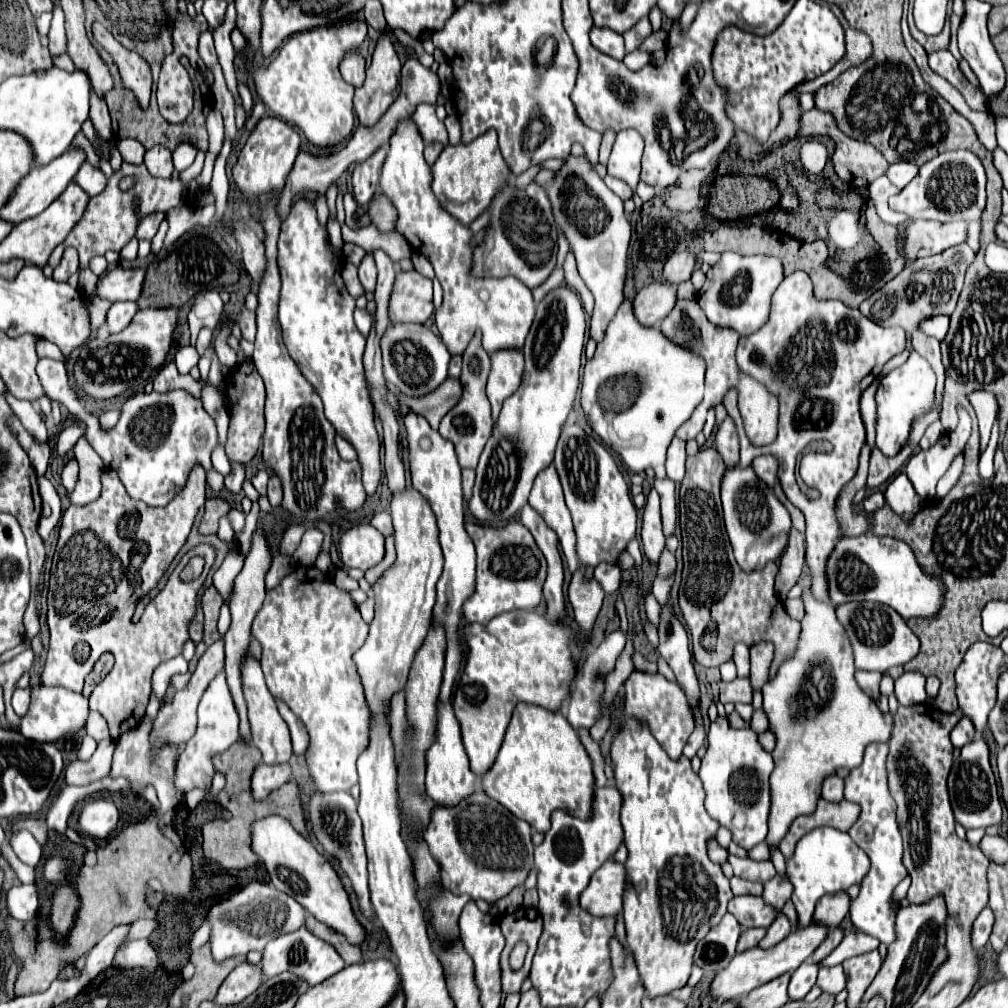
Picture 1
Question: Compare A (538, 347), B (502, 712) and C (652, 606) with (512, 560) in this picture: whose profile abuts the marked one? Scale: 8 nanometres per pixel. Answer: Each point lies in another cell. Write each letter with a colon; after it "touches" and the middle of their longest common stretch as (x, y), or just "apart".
A: touches (492, 525)
B: touches (500, 614)
C: apart

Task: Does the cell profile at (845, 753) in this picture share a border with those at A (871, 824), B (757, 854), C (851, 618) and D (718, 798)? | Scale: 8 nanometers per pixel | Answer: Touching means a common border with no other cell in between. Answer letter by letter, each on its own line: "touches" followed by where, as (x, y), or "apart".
A: touches (865, 750)
B: touches (767, 845)
C: touches (846, 636)
D: touches (769, 795)

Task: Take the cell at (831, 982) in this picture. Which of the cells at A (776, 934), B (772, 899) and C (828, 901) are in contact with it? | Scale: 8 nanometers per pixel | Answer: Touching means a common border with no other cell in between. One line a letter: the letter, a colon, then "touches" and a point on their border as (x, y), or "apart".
A: apart
B: apart
C: apart

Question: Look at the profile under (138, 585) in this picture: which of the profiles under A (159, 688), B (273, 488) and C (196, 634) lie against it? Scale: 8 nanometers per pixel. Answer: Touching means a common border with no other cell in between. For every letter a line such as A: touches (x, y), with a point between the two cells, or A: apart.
A: touches (156, 667)
B: apart
C: touches (192, 621)

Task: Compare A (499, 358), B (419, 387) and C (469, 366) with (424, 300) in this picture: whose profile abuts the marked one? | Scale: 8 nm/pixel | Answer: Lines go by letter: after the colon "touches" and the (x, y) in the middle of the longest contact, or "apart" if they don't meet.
A: apart
B: touches (407, 322)
C: apart

